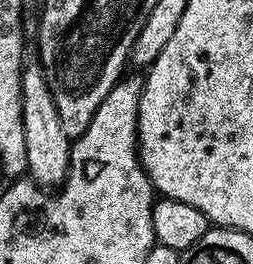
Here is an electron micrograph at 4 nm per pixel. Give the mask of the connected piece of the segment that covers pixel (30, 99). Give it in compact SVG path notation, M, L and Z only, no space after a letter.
M26 63L21 71L22 84L22 116L24 141L27 146L27 176L34 184L45 190L53 190L65 183L65 175L69 172L69 150L71 137L65 133L65 127L59 118L59 110L56 109L55 98L52 96L49 77L45 75L40 63Z

